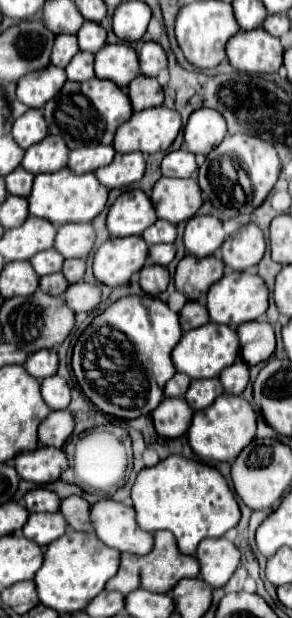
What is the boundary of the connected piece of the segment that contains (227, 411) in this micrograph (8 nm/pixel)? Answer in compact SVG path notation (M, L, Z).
M230 394L218 396L218 400L210 408L196 412L192 426L188 428L188 442L202 460L232 462L236 460L238 452L242 452L242 448L254 440L254 436L256 436L254 408L242 396L230 396Z

